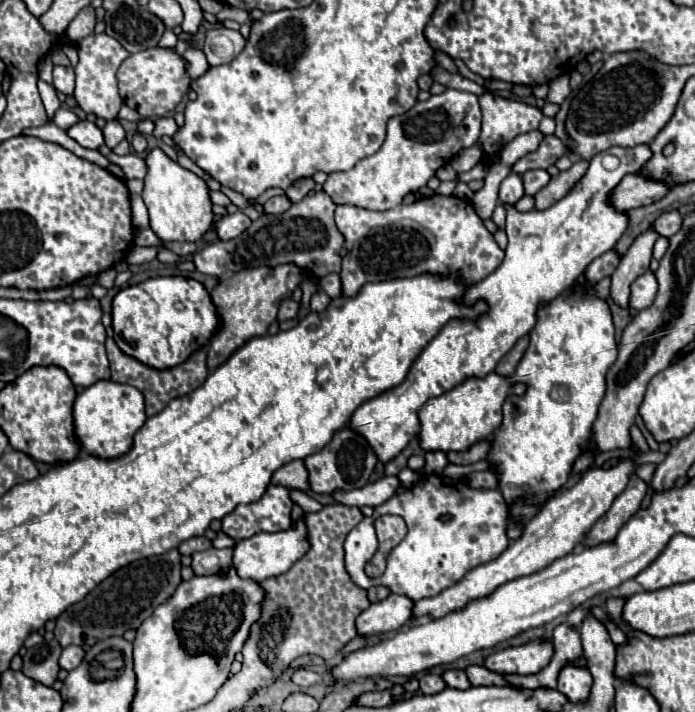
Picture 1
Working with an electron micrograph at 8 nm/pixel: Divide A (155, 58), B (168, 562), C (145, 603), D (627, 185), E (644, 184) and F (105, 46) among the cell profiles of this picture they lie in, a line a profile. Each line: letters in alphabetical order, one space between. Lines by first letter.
A
B C
D E
F

